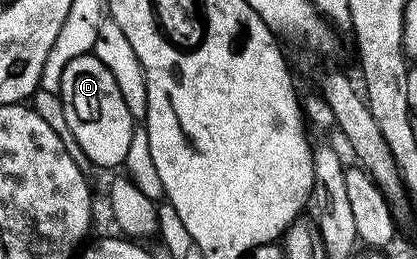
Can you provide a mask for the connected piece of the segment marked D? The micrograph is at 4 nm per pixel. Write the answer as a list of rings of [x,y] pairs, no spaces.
[[[92,53],[75,57],[63,69],[60,99],[65,123],[77,142],[76,150],[81,150],[97,167],[120,168],[131,146],[135,120],[127,109],[115,77],[111,77],[111,70]]]

